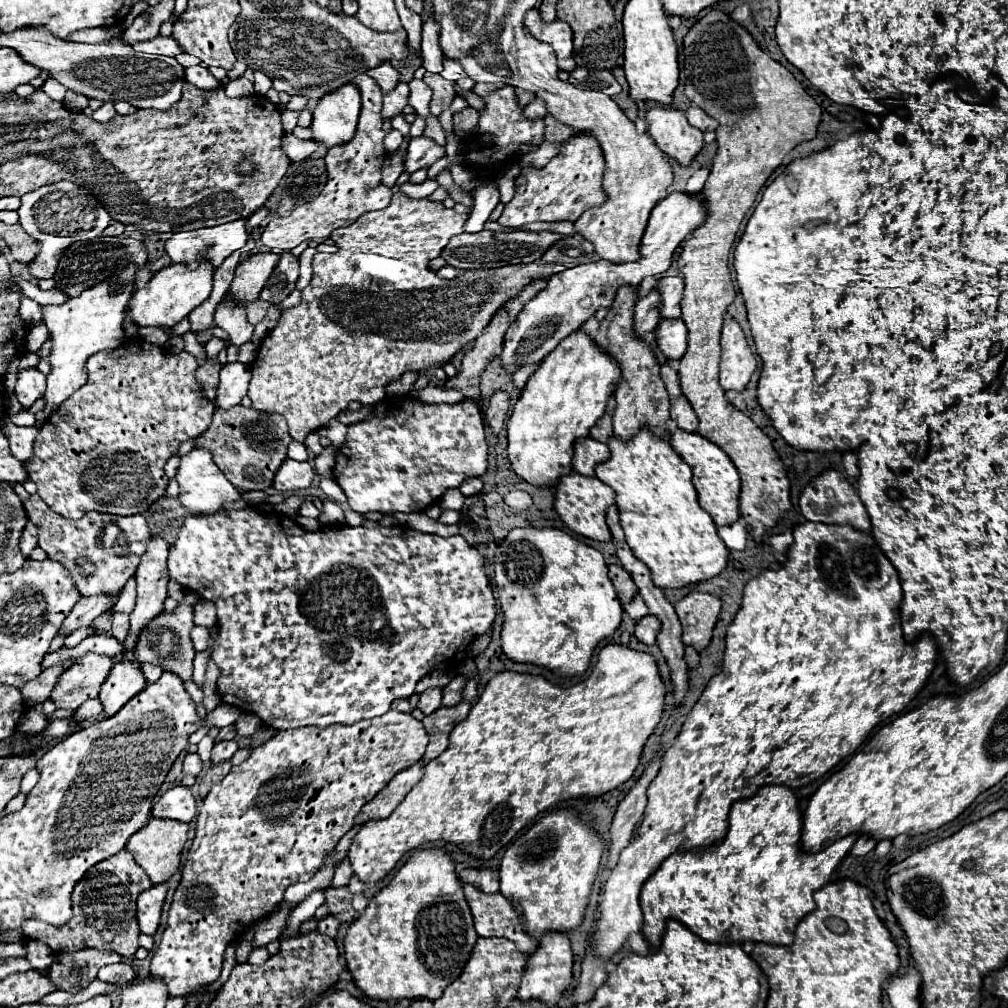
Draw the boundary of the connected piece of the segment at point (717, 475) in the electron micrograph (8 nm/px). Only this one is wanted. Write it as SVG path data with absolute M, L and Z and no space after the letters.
M677 429L671 435L671 447L693 471L693 485L699 495L699 505L713 517L713 521L719 527L733 525L739 519L739 491L741 491L739 473L733 461L725 455L725 451L721 451L715 443L703 439L699 433L687 433Z

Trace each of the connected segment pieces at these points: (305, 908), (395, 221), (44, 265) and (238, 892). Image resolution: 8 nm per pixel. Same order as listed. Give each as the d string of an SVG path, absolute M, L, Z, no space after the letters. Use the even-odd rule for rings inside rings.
M327 887L315 889L303 903L299 903L299 905L291 911L291 919L289 919L287 929L283 931L283 937L299 933L299 925L301 925L303 921L315 917L315 909L317 909L319 905L323 905L323 891L325 891L325 889L327 889Z
M395 193L389 207L381 209L381 211L369 211L365 215L361 215L353 225L349 227L340 227L331 233L331 239L334 240L335 245L338 247L337 253L315 253L311 261L313 274L312 279L307 285L307 289L301 293L301 303L291 307L291 309L285 309L283 315L281 315L281 321L277 323L277 327L263 339L263 343L259 345L259 353L257 353L257 359L255 363L251 365L251 373L253 373L253 379L249 383L249 399L253 401L253 407L259 409L259 411L275 411L279 415L283 415L289 423L289 433L295 441L303 443L305 437L311 433L311 431L317 431L321 425L325 425L329 419L337 417L341 411L347 409L347 405L351 401L359 401L363 405L375 405L377 401L381 401L385 397L385 387L391 383L391 381L397 381L403 373L407 371L425 371L429 369L431 365L435 363L447 363L453 359L453 355L457 351L461 351L463 345L467 345L469 341L477 339L477 335L487 327L487 323L491 321L493 313L509 299L517 297L525 285L529 285L531 281L535 279L549 279L551 275L567 269L565 265L561 263L541 263L541 261L535 261L535 263L527 263L527 265L507 265L507 267L499 267L499 269L483 269L483 277L475 277L475 279L469 279L467 283L463 283L463 299L455 297L455 293L459 293L459 285L455 285L455 279L447 281L447 279L441 279L437 277L435 271L431 271L429 262L433 257L439 257L441 251L445 249L445 245L451 241L453 235L459 235L463 233L463 225L467 221L467 215L463 213L457 213L453 209L447 209L443 203L435 203L435 201L429 201L429 199L411 199L403 193ZM439 289L451 289L451 293L447 293L447 297L443 297L443 293L439 293Z
M61 181L61 183L51 183L47 187L39 187L37 191L25 193L21 197L21 207L17 209L19 213L19 223L23 229L37 239L39 245L39 255L35 261L29 265L29 271L37 279L51 279L57 269L57 261L61 253L75 241L87 241L103 233L105 227L111 223L111 215L99 205L95 197L87 197L83 187Z
M387 711L383 717L377 717L377 719L371 719L371 721L359 721L355 725L331 725L331 727L325 727L325 729L317 729L317 727L287 729L287 731L279 731L265 745L255 747L247 761L233 767L231 773L221 783L213 785L209 795L203 799L201 813L197 817L195 839L193 839L193 845L189 849L187 863L183 867L183 879L181 879L181 885L175 891L175 897L173 897L173 903L171 903L171 909L169 909L167 929L165 929L163 941L155 949L155 955L153 955L153 961L151 961L151 975L161 979L167 985L169 997L187 995L195 987L203 987L203 985L213 983L221 975L223 955L225 955L227 945L233 943L235 937L245 927L253 925L255 921L265 919L267 913L271 913L271 909L275 909L275 905L279 905L283 901L283 893L289 885L293 885L297 881L309 881L323 867L327 855L335 849L339 839L353 827L359 809L367 801L371 801L371 797L375 797L375 793L379 793L391 781L391 777L395 777L395 773L403 771L407 765L415 765L415 761L419 761L423 757L427 743L429 743L429 737L427 737L423 723L413 719L409 713L399 713L399 711Z

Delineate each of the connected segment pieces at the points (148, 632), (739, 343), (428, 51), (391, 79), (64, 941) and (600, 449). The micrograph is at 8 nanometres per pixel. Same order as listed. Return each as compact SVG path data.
M179 603L175 607L175 611L159 613L159 617L155 617L155 621L151 621L151 625L147 625L147 629L143 629L143 633L139 635L139 645L135 645L137 661L159 665L165 671L171 671L171 673L179 675L183 681L191 679L195 649L193 649L189 633L191 633L193 627L195 627L193 605L189 605L189 603Z
M725 317L721 331L721 365L719 365L719 385L723 391L743 391L757 369L757 359L747 345L745 333L739 323Z
M429 17L423 23L423 67L431 73L439 73L443 69L443 51L439 45L441 25L435 17Z
M391 63L379 65L377 69L369 69L367 71L369 77L373 77L377 81L377 85L381 87L383 93L389 93L391 89L395 89L395 85L399 83L399 73L391 67Z
M127 849L115 853L107 861L99 861L95 869L89 869L73 891L73 917L69 923L55 927L45 921L25 921L23 935L27 939L37 939L47 943L55 953L73 949L103 949L117 953L121 957L133 957L139 949L139 923L137 923L137 897L139 893L151 889L151 879L137 865Z
M591 437L579 439L575 443L575 457L573 457L573 469L581 475L593 477L595 465L609 459L609 447L605 443L599 443Z

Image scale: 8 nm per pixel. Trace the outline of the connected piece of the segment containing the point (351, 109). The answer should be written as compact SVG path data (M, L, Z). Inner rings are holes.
M353 83L339 87L337 91L319 99L313 111L313 139L327 149L345 145L351 141L357 129L361 111L361 93Z

